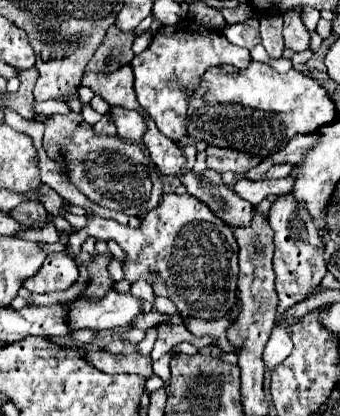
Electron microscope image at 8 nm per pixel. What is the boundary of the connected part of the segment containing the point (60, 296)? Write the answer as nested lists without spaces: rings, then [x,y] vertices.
[[[79,265],[79,278],[77,283],[67,290],[55,291],[46,294],[31,294],[31,300],[42,306],[51,306],[55,303],[71,302],[75,300],[85,288],[89,279],[89,274],[84,265]]]

